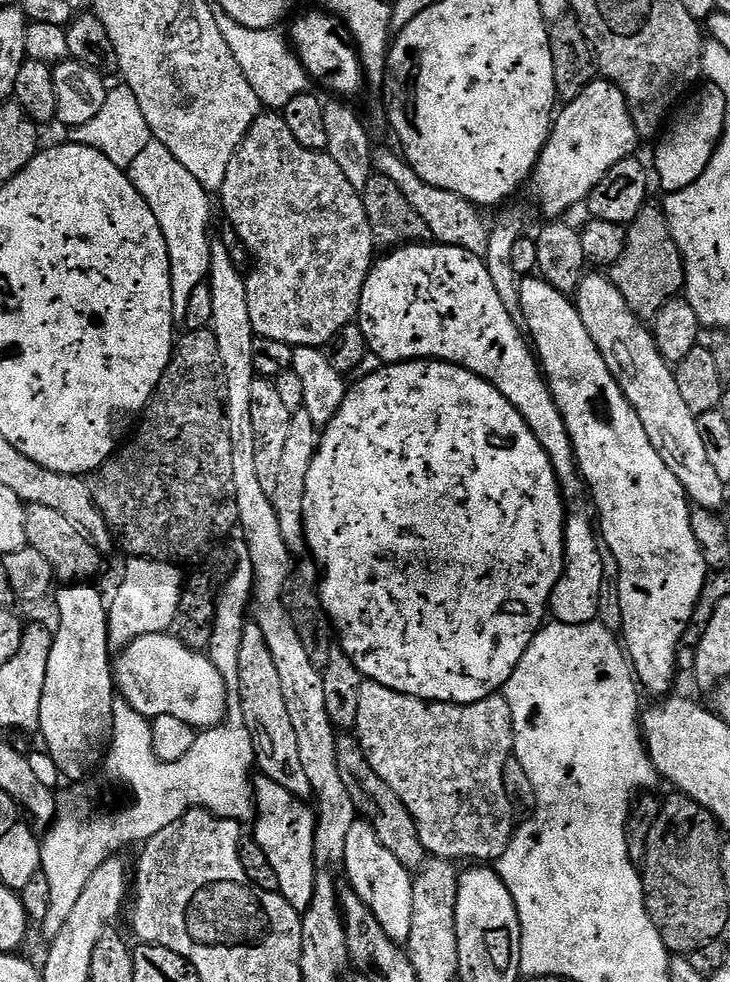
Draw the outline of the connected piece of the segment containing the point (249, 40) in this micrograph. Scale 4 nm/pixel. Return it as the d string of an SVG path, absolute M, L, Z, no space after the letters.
M220 14L216 21L222 30L222 38L226 38L226 46L230 46L230 54L234 54L238 66L242 66L242 74L246 74L246 82L254 94L258 94L261 105L268 110L282 110L290 102L290 98L298 98L309 91L308 71L300 64L300 59L290 43L289 37L280 30L250 30L234 18Z

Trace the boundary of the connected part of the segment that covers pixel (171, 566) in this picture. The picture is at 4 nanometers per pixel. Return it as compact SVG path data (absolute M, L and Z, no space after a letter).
M129 559L127 561L128 565L124 568L124 577L120 580L120 585L116 588L116 593L113 596L110 596L110 603L108 604L108 642L109 645L113 649L122 650L124 647L131 642L131 640L136 640L139 636L146 636L148 634L158 634L159 632L167 633L169 631L168 628L172 624L172 616L177 617L180 612L180 595L184 592L184 586L186 583L185 573L180 573L181 570L175 563L168 563L166 561L152 561L152 560L144 560L144 559Z

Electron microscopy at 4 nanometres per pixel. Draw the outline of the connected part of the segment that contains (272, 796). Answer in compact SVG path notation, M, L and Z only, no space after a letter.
M263 774L254 780L254 803L256 805L256 833L254 839L262 850L266 850L266 858L270 858L270 866L274 866L274 874L278 874L280 895L294 906L298 913L305 913L312 901L316 889L318 871L318 841L316 839L316 817L313 809L307 808L305 801L299 796L290 794Z

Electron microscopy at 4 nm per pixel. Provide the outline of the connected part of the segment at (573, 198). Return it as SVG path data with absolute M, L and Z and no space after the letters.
M593 80L578 98L567 101L563 107L555 117L552 132L530 177L530 188L532 184L532 192L538 196L540 208L548 218L563 217L560 215L575 204L583 205L608 171L635 153L632 151L638 143L626 98L609 80Z

